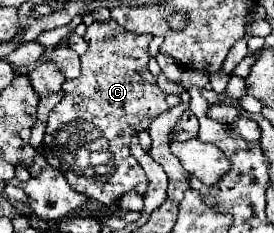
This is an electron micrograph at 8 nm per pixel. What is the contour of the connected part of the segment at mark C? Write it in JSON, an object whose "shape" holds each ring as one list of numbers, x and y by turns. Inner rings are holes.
{"shape":[[95,21,91,27,87,27,85,41,89,43,89,49,85,55,81,55,81,75,75,79,67,79,63,83,65,97,55,105,55,109,49,113,47,119,47,131,43,139,43,155,49,161,49,165,61,173,65,173,69,187,77,193,83,193,89,199,95,199,109,207,109,211,117,217,123,217,127,211,119,207,119,199,135,191,139,195,145,195,149,181,137,159,131,155,129,143,137,129,137,125,145,119,155,119,159,113,155,109,169,109,165,103,165,95,157,87,157,79,149,73,147,63,151,59,147,47,153,37,149,35,137,35,127,29,121,29,115,21,99,23]]}

